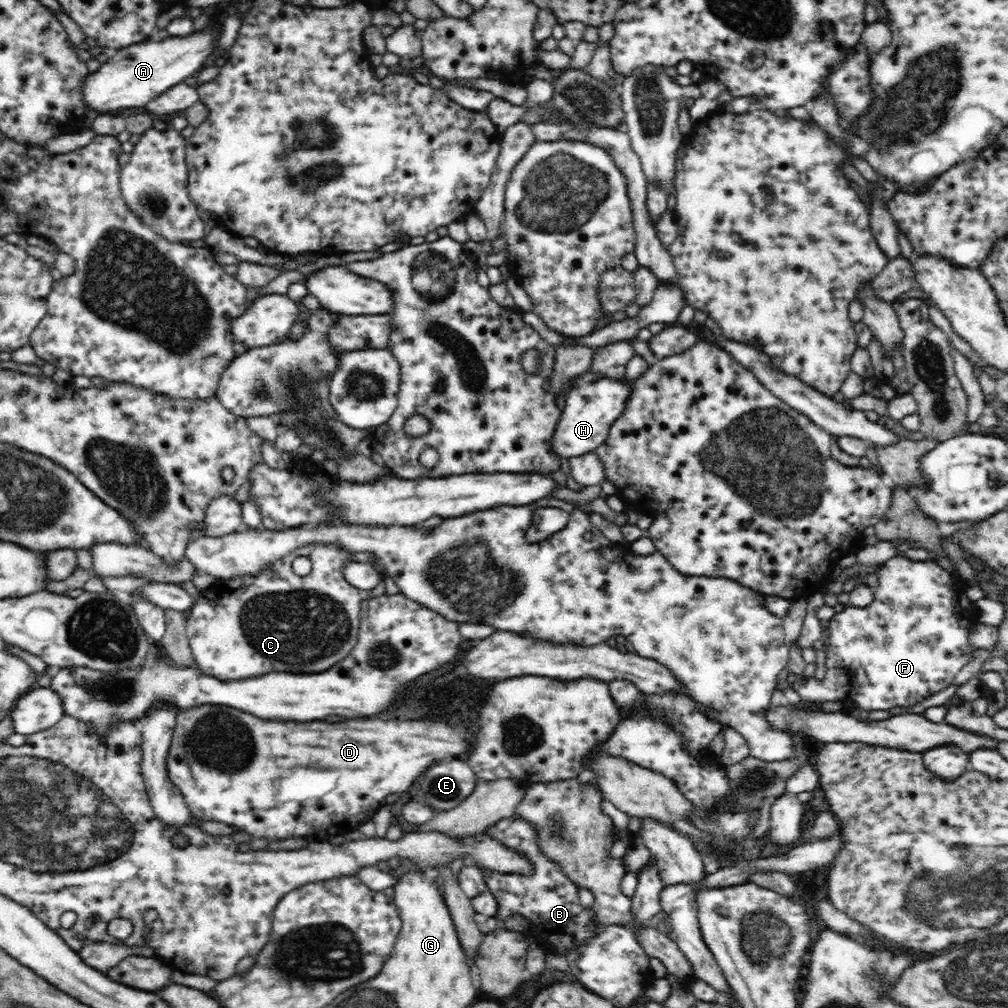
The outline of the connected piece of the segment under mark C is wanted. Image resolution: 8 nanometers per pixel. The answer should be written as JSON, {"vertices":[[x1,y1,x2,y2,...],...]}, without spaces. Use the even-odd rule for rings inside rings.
{"vertices":[[309,544,295,548,255,575,222,579,200,591,187,612,186,620,189,646,196,667,218,680,244,680,268,672,314,674,344,660,344,656,348,656,348,652,357,644,363,600,385,592,384,584,376,583,372,590,360,590,350,585,342,573,348,558,348,551,340,545],[298,556,306,556,312,562,311,571,306,576,296,575,292,569,292,561]]}

